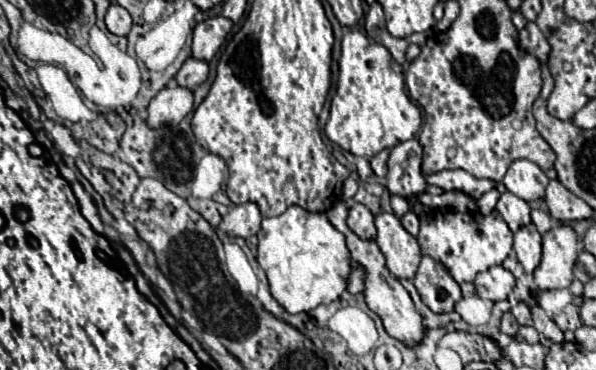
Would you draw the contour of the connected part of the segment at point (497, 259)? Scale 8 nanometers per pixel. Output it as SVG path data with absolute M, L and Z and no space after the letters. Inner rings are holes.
M493 210L489 216L483 216L479 212L461 214L459 216L461 224L423 224L423 218L425 216L421 216L421 232L419 232L421 252L435 260L435 248L437 248L437 260L459 284L473 282L473 278L479 272L485 272L491 266L501 264L513 246L513 232L509 230L509 226L505 224L505 220L499 216L497 210Z

